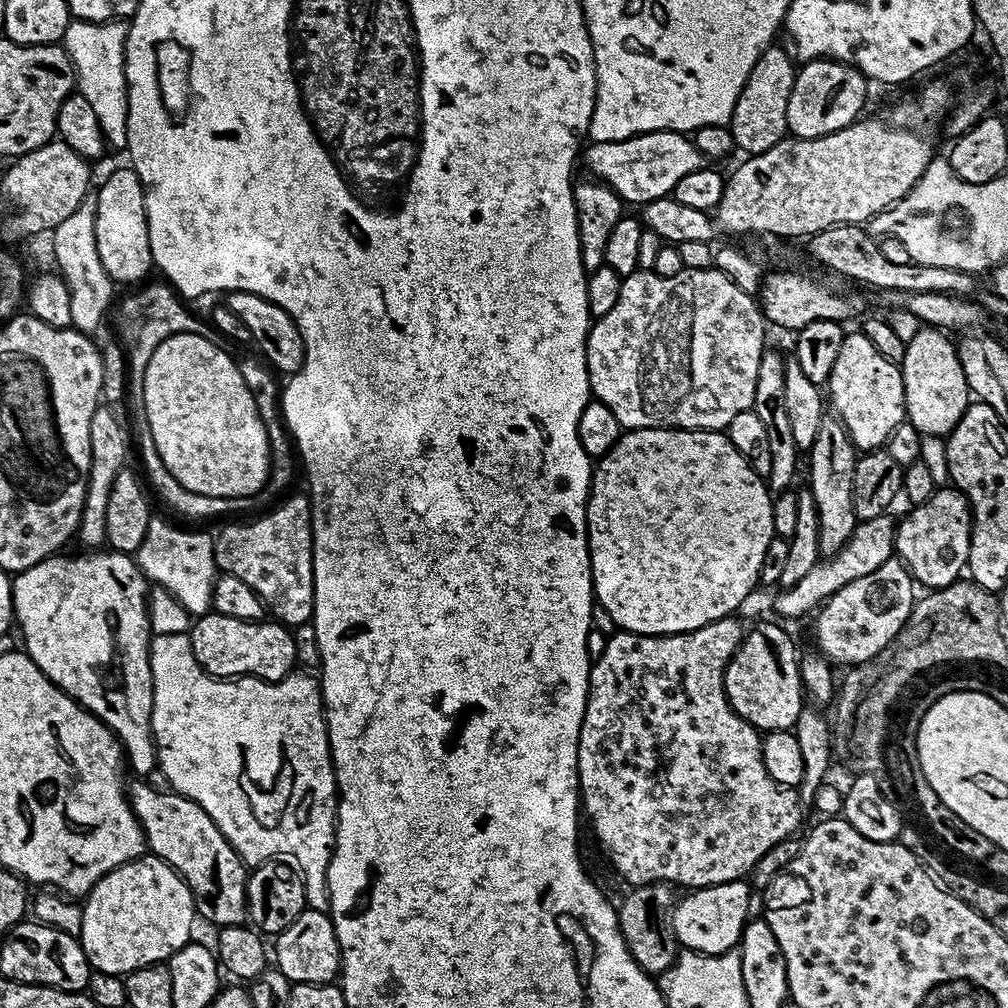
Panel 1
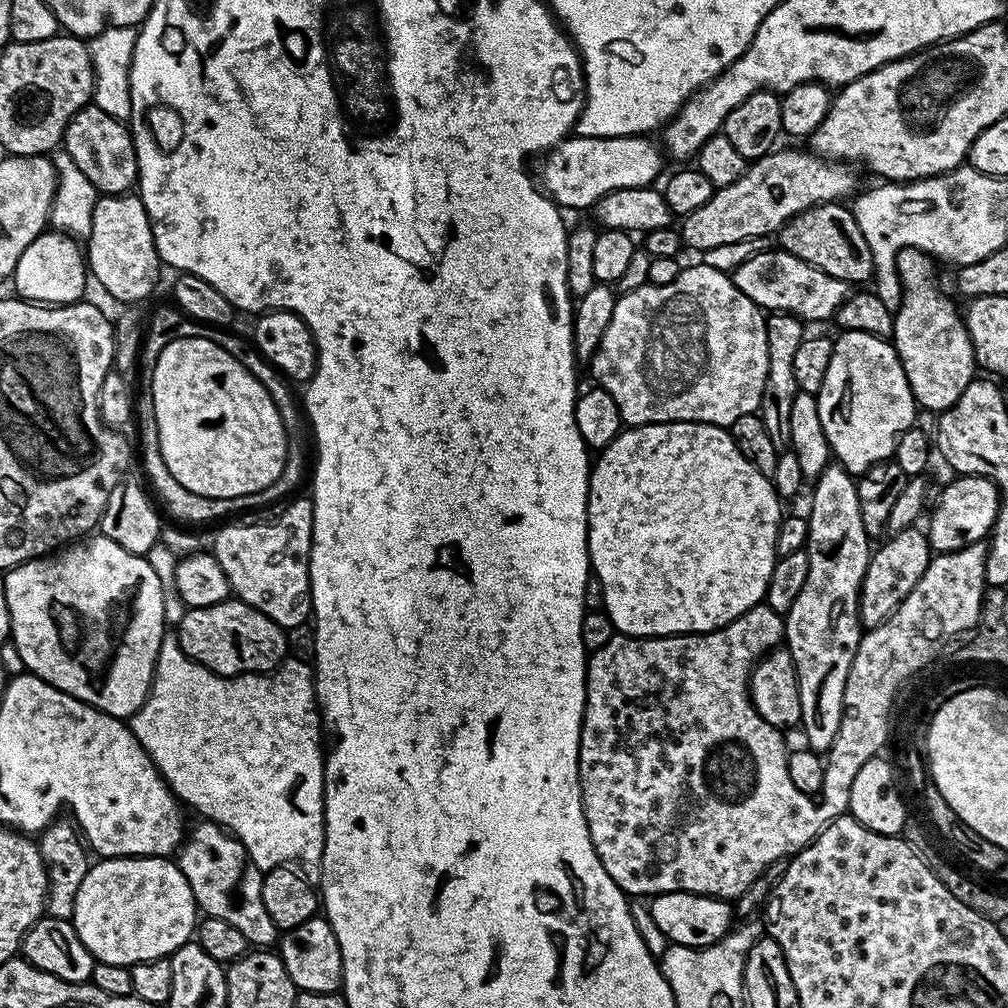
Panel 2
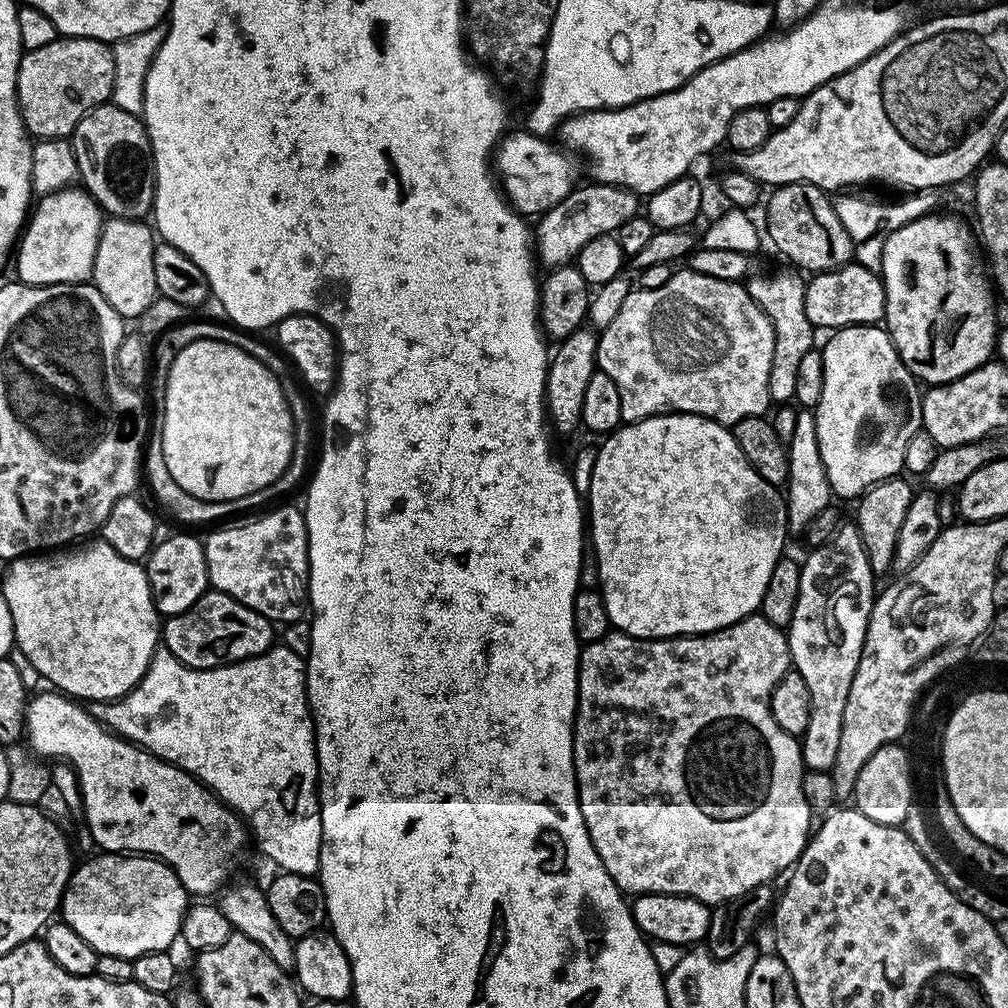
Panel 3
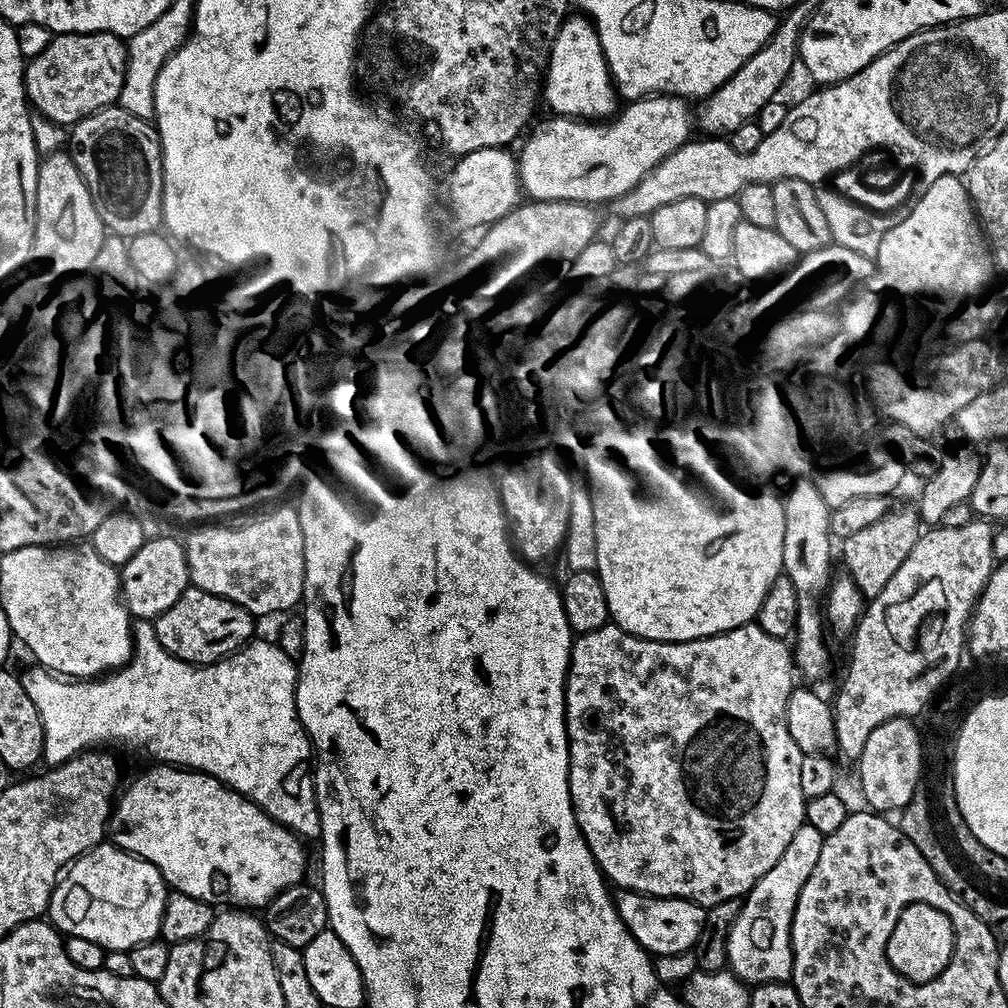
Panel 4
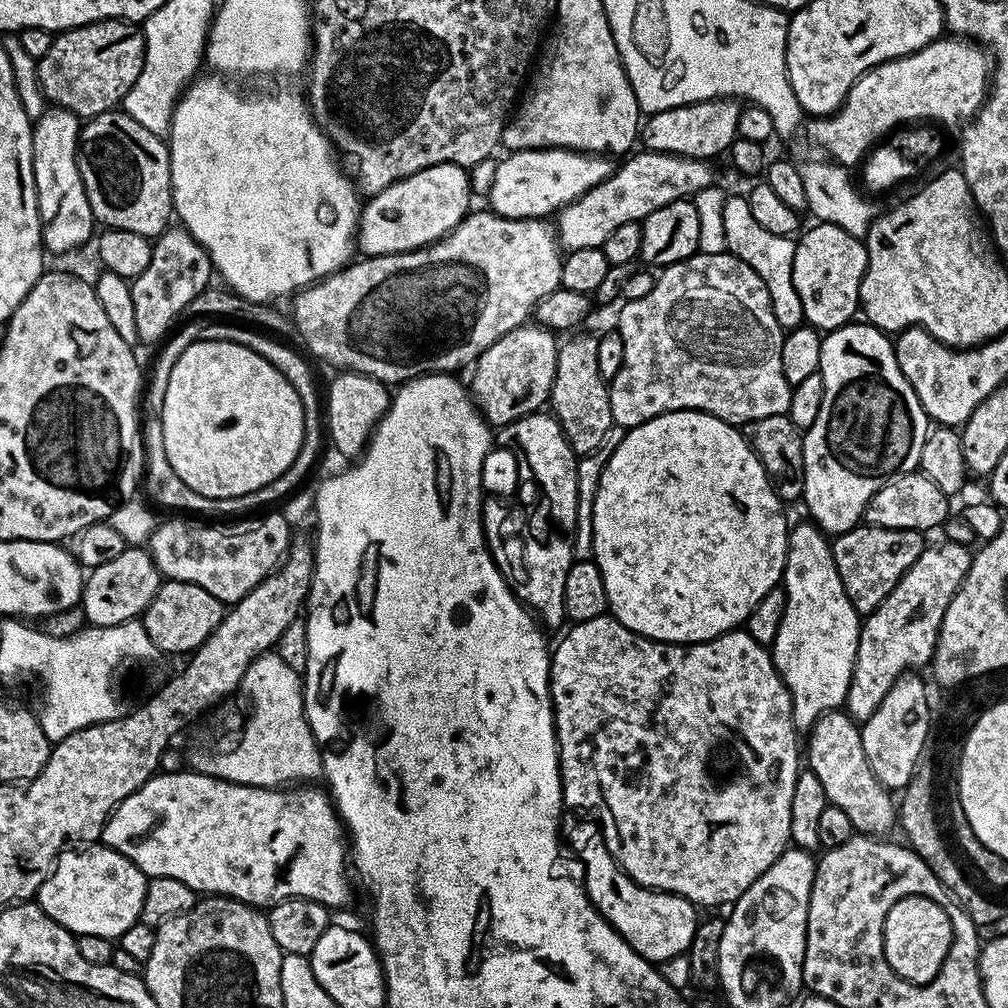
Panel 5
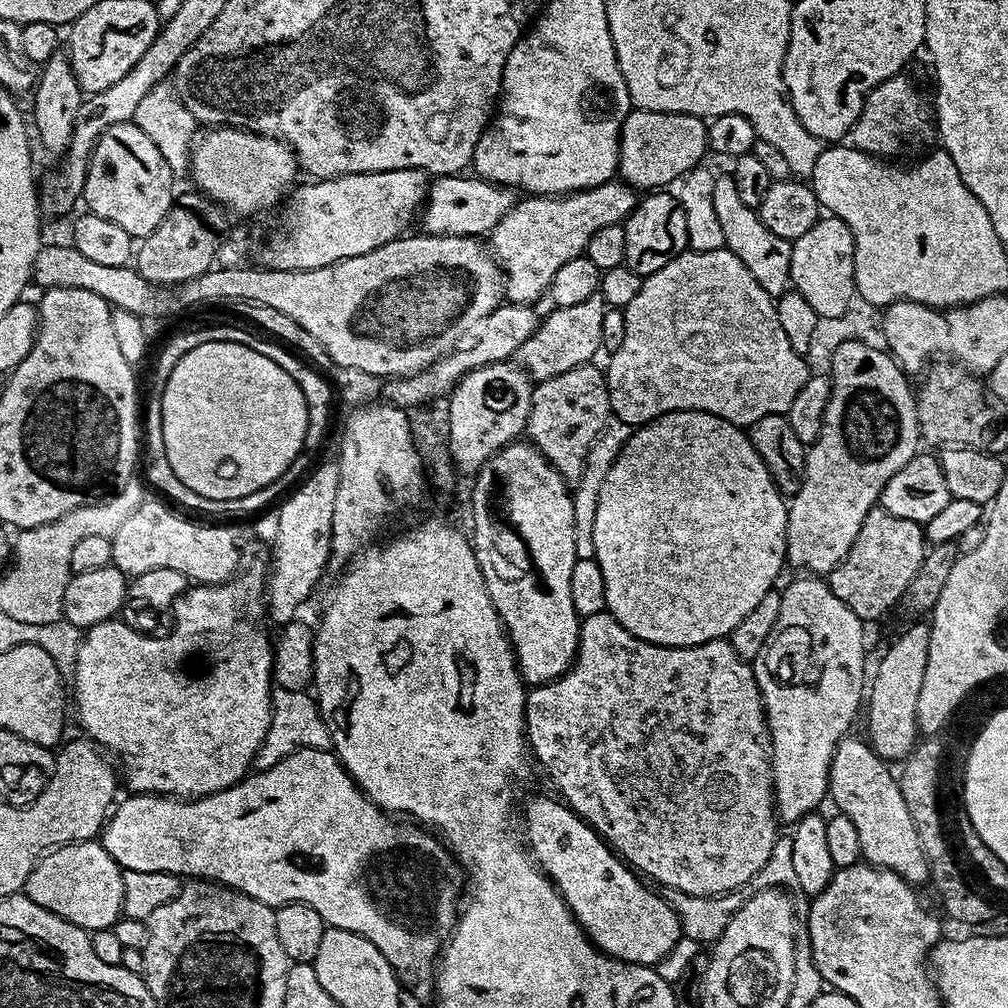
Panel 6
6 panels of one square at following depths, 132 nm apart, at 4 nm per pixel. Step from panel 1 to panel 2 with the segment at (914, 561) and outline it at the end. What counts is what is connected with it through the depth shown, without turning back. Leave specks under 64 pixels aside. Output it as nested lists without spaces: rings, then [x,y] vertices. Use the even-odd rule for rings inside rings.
[[[957,475],[956,480],[952,480],[940,492],[940,501],[936,504],[936,509],[932,512],[932,517],[926,523],[928,541],[932,543],[933,553],[957,552],[971,544],[981,543],[991,533],[992,527],[996,524],[996,515],[1000,513],[1002,503],[1001,489],[997,488],[996,483],[981,476],[962,476]]]

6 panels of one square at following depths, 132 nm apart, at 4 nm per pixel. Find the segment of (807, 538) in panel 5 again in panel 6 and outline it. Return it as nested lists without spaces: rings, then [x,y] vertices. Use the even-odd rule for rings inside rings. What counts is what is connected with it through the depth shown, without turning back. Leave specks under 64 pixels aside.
[[[804,574],[801,577],[801,580],[794,581],[788,589],[783,589],[780,592],[782,610],[778,610],[778,622],[774,622],[774,630],[770,630],[770,638],[766,638],[766,646],[762,646],[762,650],[754,662],[756,681],[760,687],[760,697],[764,699],[764,716],[768,720],[768,736],[772,739],[770,759],[772,762],[772,790],[776,802],[776,814],[783,823],[785,820],[788,826],[795,825],[796,821],[802,819],[803,816],[808,816],[811,812],[817,811],[821,807],[819,804],[826,800],[829,795],[828,775],[830,774],[830,766],[836,753],[836,747],[838,747],[841,740],[851,733],[848,731],[851,730],[852,723],[856,720],[856,711],[859,708],[861,711],[862,701],[866,696],[866,676],[864,680],[865,625],[852,613],[850,606],[846,606],[842,602],[842,598],[838,598],[833,594],[827,579],[817,578],[812,574]]]

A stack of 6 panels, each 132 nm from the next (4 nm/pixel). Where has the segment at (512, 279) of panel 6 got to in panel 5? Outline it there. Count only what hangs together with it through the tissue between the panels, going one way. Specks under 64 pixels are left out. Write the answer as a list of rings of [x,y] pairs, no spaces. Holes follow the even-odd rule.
[[[638,152],[629,155],[623,161],[625,164],[621,168],[619,165],[612,175],[598,182],[598,186],[555,213],[554,231],[561,249],[573,252],[583,248],[603,248],[606,238],[610,238],[611,232],[618,226],[623,226],[626,222],[642,222],[647,216],[654,214],[654,210],[670,202],[695,197],[702,189],[713,187],[713,165],[707,160],[671,156],[665,152]]]

